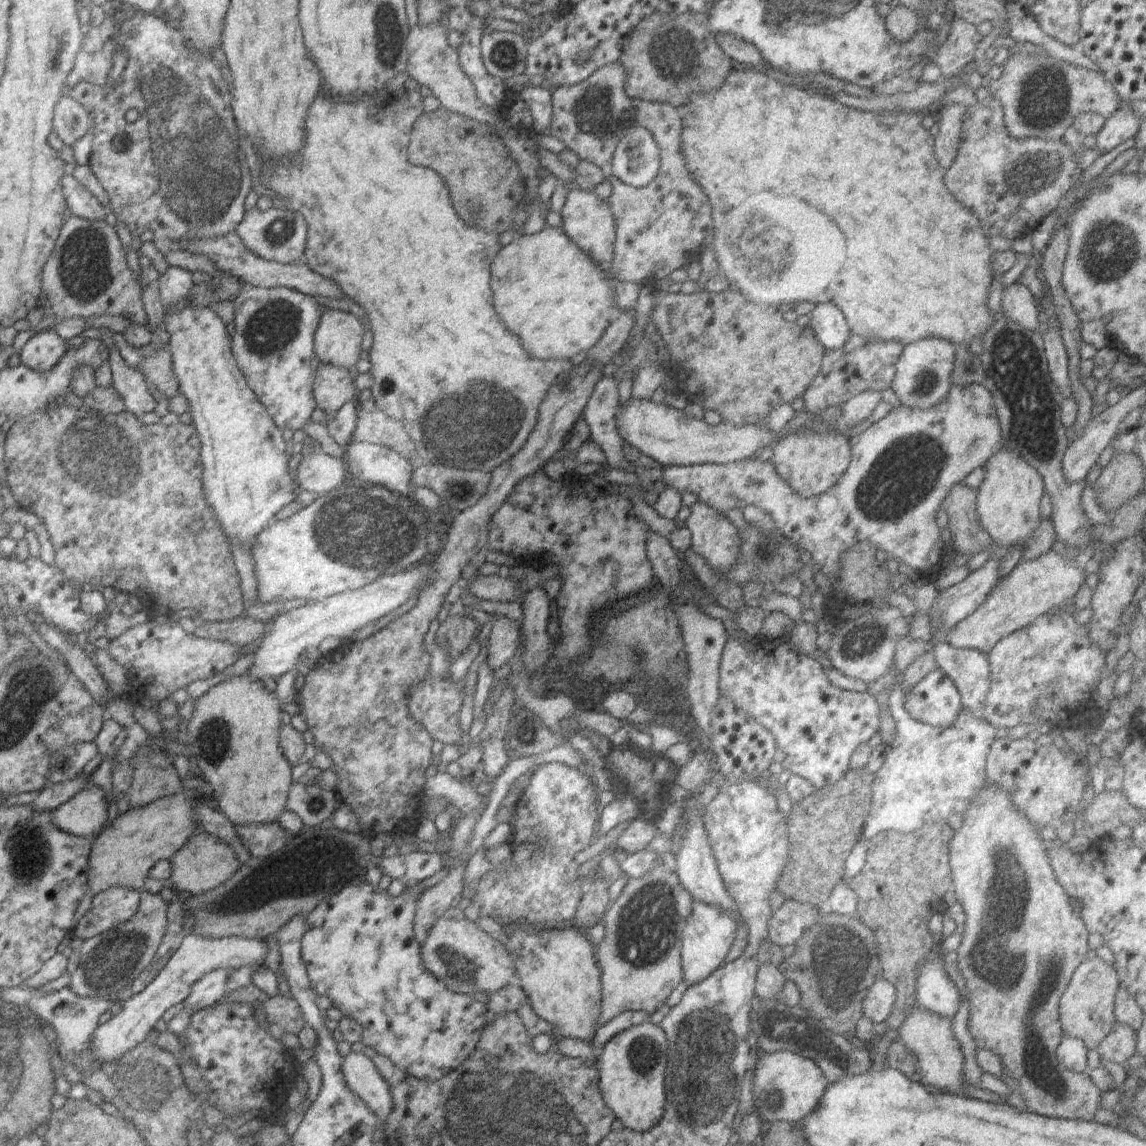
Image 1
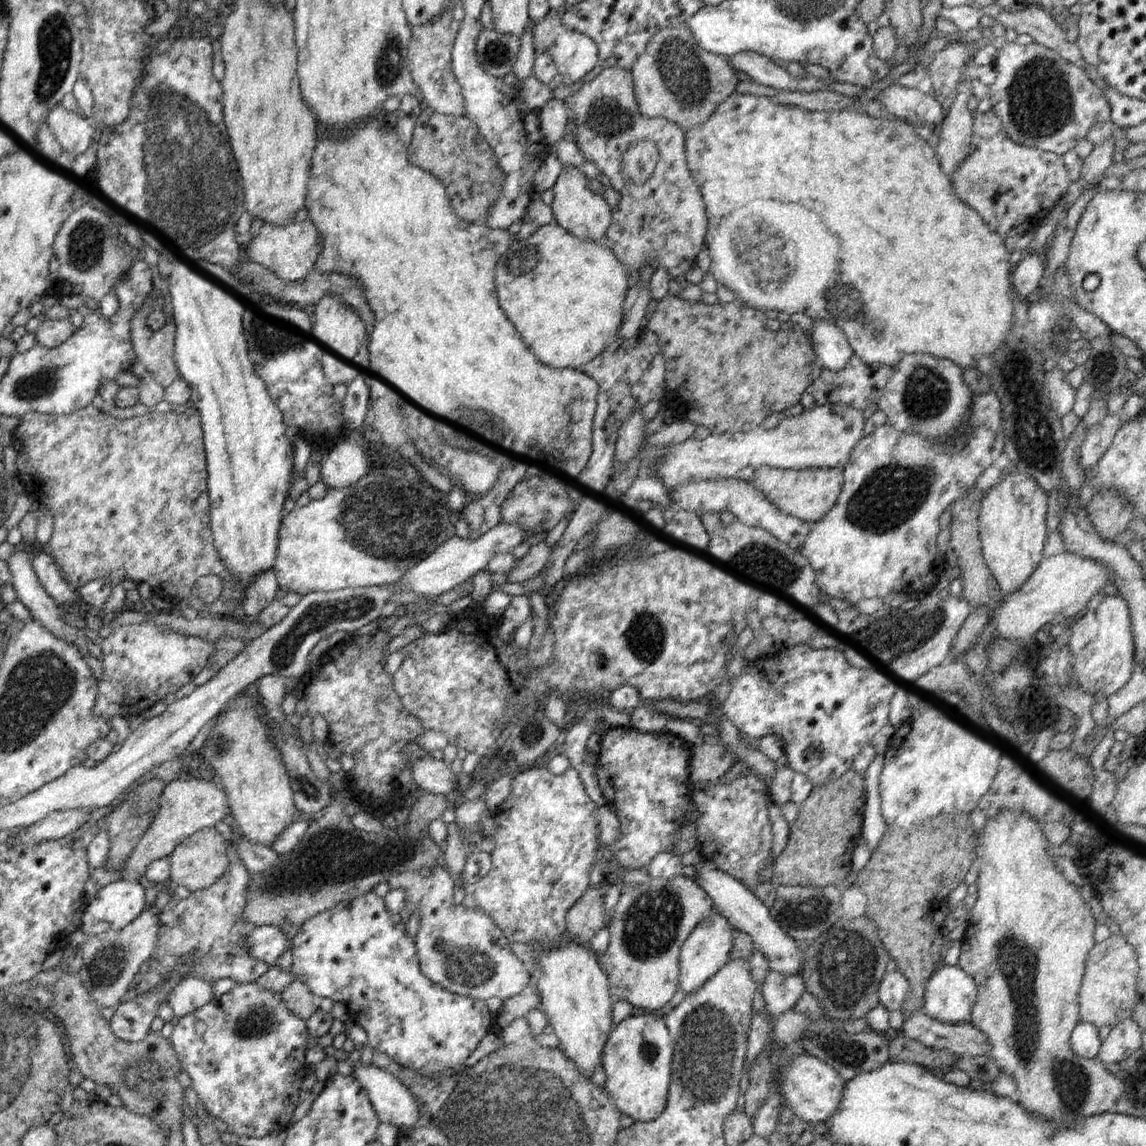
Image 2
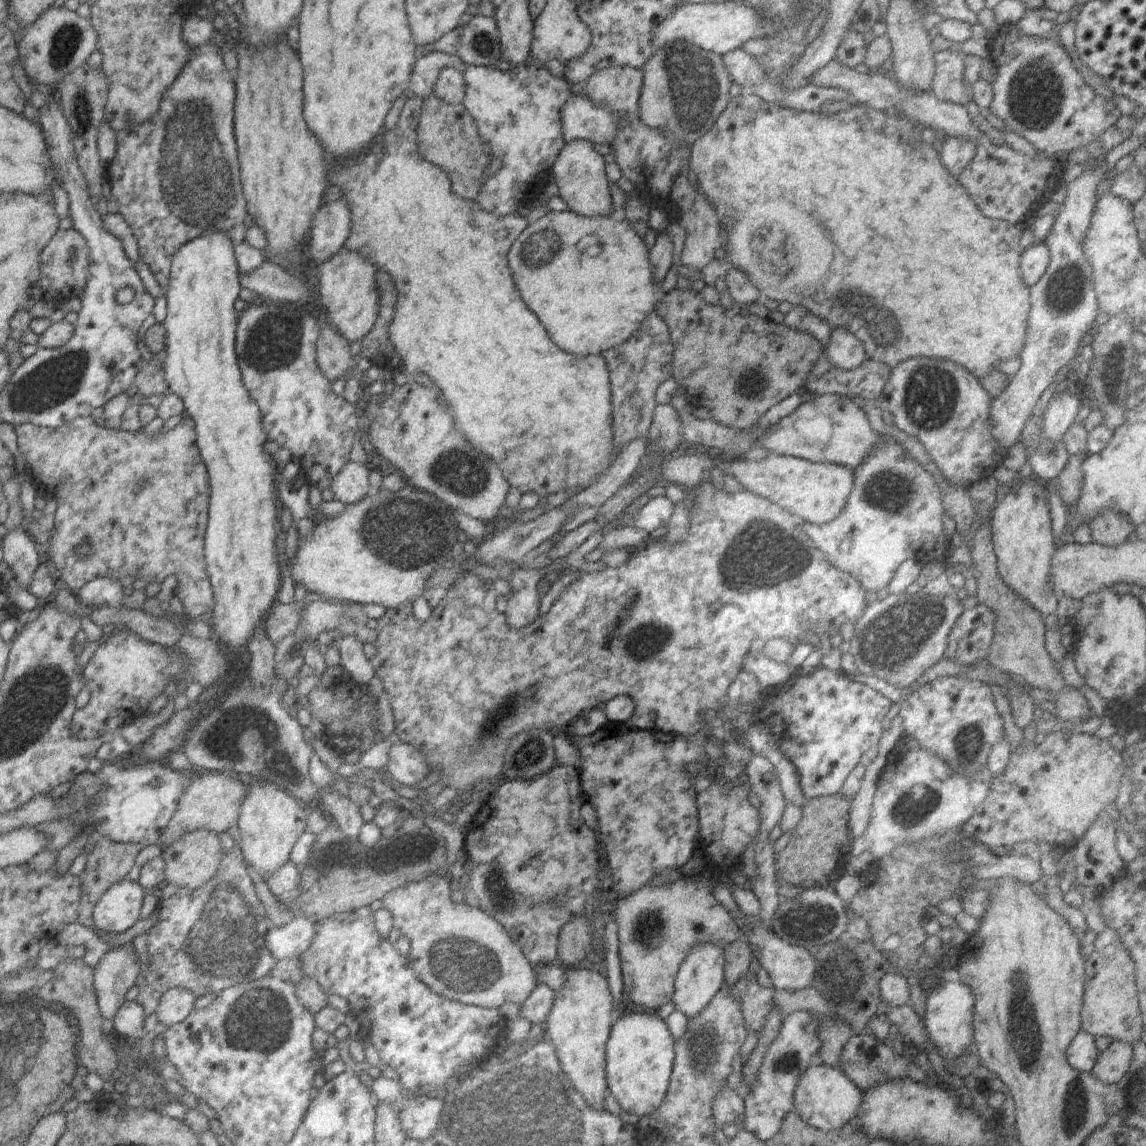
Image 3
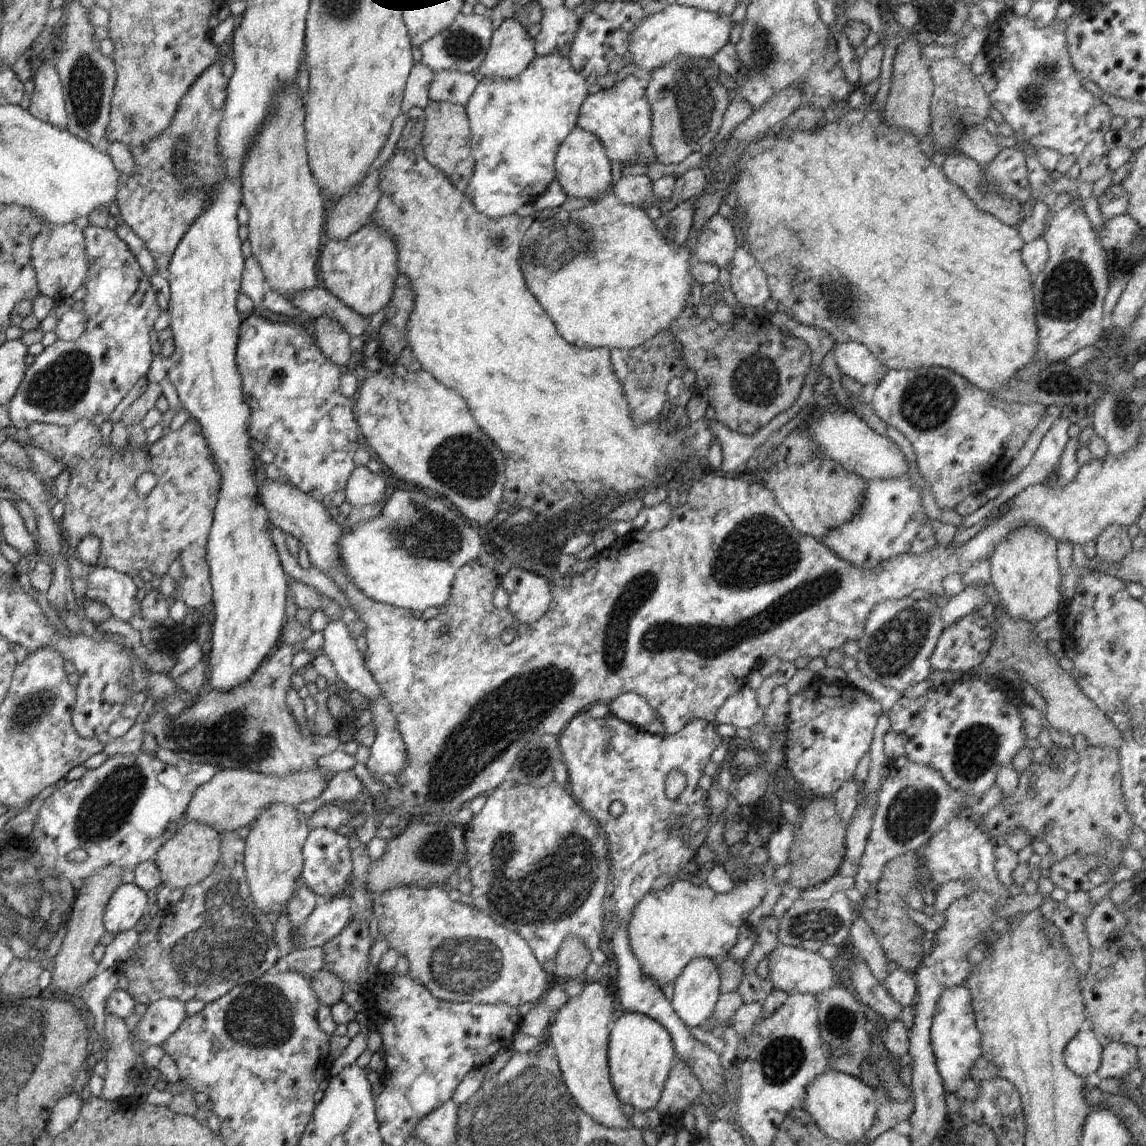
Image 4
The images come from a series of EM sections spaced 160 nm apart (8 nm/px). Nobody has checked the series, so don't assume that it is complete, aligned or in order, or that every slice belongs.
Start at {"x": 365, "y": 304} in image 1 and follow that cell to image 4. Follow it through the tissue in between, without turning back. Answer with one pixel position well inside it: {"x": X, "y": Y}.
{"x": 558, "y": 413}

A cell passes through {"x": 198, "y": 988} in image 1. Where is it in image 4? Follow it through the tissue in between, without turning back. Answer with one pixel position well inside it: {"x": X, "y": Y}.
{"x": 165, "y": 1017}

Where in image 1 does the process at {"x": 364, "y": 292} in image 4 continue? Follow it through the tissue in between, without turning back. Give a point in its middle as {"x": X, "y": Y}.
{"x": 339, "y": 340}

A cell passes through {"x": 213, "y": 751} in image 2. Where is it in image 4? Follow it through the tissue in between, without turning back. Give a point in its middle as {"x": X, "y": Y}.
{"x": 273, "y": 858}

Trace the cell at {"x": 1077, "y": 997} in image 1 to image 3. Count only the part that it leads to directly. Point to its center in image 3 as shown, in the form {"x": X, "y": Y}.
{"x": 1111, "y": 1009}

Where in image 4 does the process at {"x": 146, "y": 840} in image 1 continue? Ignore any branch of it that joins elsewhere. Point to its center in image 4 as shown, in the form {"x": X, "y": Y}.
{"x": 233, "y": 798}

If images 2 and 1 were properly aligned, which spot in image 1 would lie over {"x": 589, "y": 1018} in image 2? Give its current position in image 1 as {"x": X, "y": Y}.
{"x": 587, "y": 1021}

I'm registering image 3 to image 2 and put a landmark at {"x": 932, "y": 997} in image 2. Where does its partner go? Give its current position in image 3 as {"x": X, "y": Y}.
{"x": 927, "y": 1005}

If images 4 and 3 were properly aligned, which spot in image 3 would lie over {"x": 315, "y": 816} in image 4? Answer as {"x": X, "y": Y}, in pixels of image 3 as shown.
{"x": 315, "y": 816}

